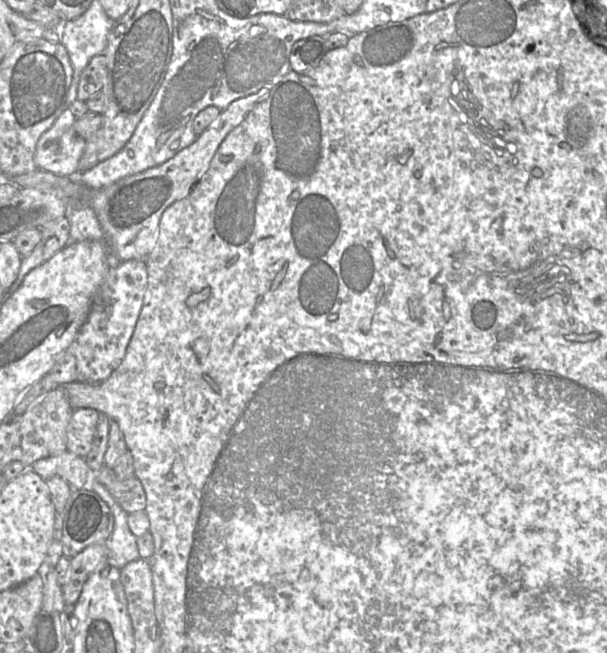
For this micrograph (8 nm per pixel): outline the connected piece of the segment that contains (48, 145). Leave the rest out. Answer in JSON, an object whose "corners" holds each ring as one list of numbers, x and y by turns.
{"corners":[[64,111,39,138,34,162,39,170,59,176,78,172,78,163,85,148,85,140,74,128,76,117]]}

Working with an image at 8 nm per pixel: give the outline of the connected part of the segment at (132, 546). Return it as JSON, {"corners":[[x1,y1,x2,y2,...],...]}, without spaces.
{"corners":[[93,479,84,489,94,490,109,506,114,516,114,529,112,534,104,541,109,553,109,561,113,566,121,570,126,564,138,558,137,537,132,534,127,524,127,515,114,500,109,491]]}

